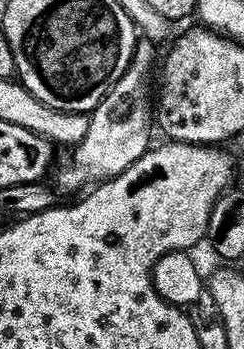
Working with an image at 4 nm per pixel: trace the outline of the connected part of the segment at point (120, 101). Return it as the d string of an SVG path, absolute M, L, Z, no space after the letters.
M145 37L137 42L132 54L132 63L126 69L126 73L122 73L122 77L118 77L110 94L102 97L102 101L90 113L86 137L82 137L82 141L71 148L72 160L57 173L55 186L61 192L63 192L62 190L76 191L79 187L87 188L89 185L112 179L130 165L134 165L134 161L138 161L138 157L142 157L149 151L150 144L153 142L153 140L151 141L152 131L154 135L154 95L153 92L148 92L148 70L152 67L151 59L155 57L156 49L158 49L157 44Z

